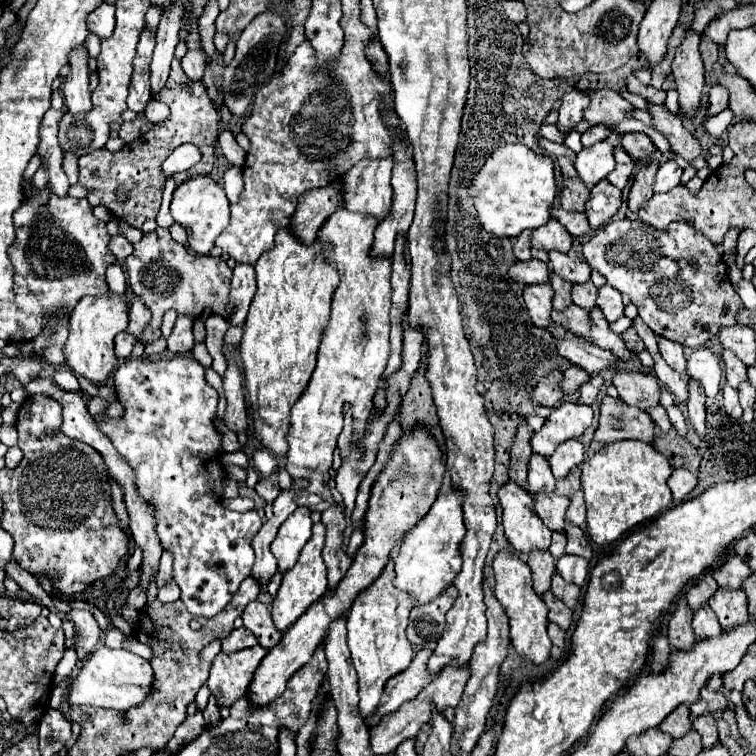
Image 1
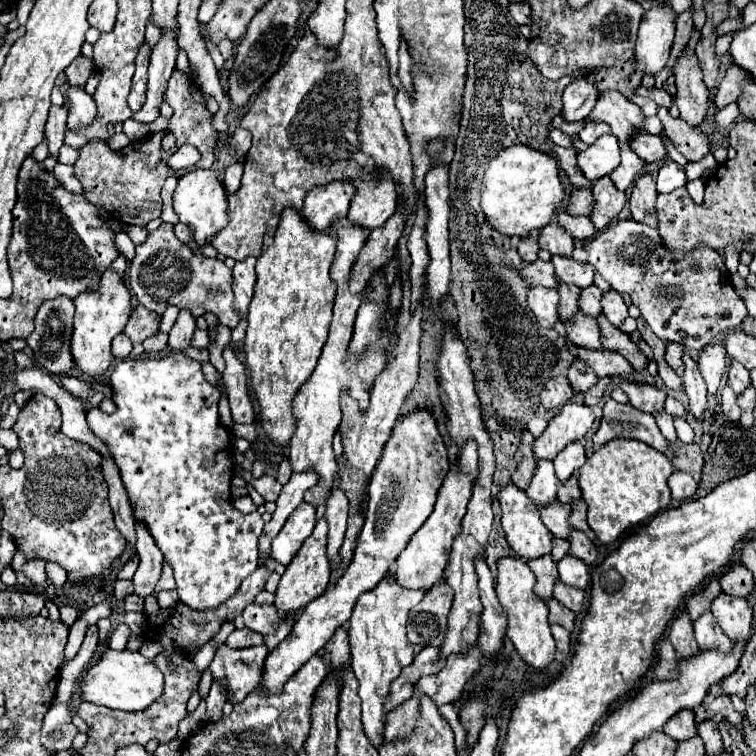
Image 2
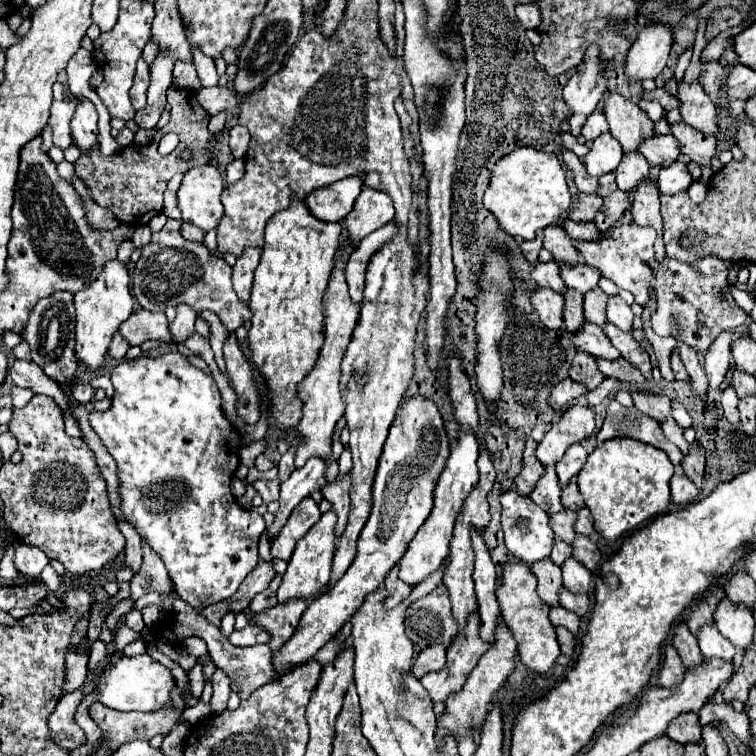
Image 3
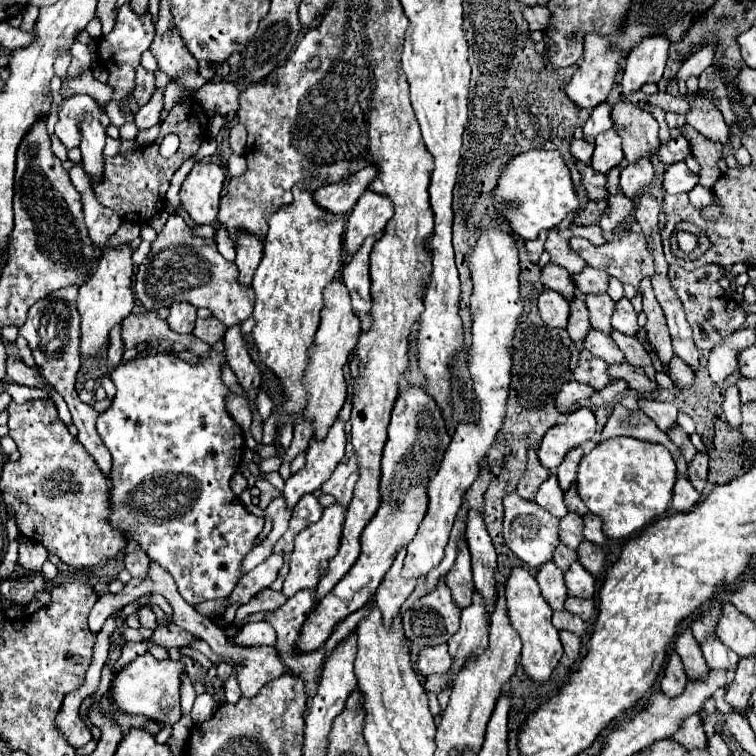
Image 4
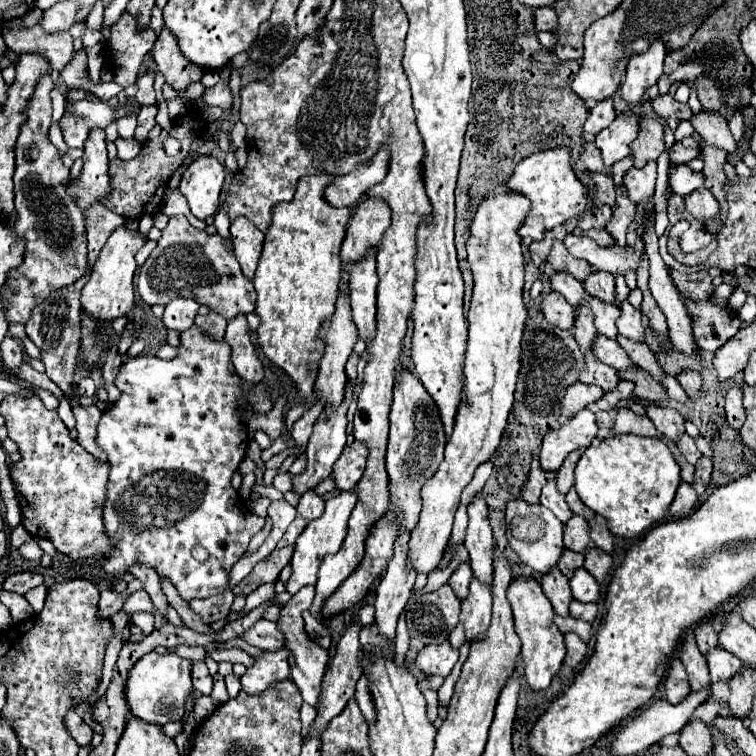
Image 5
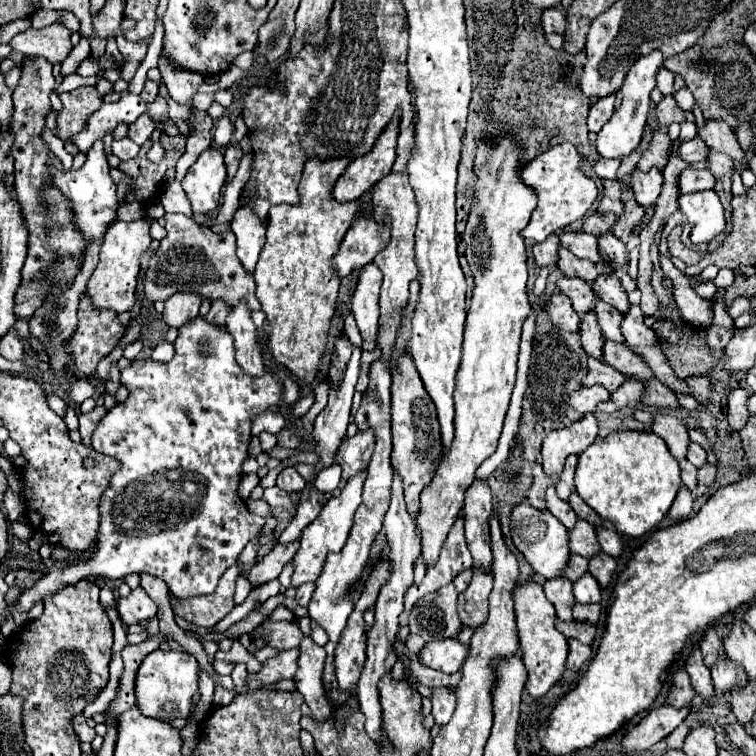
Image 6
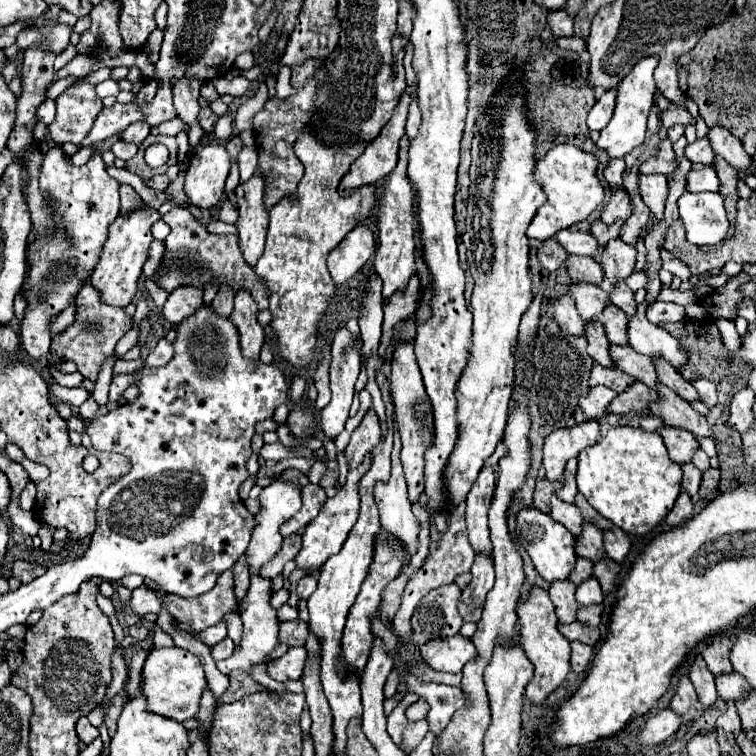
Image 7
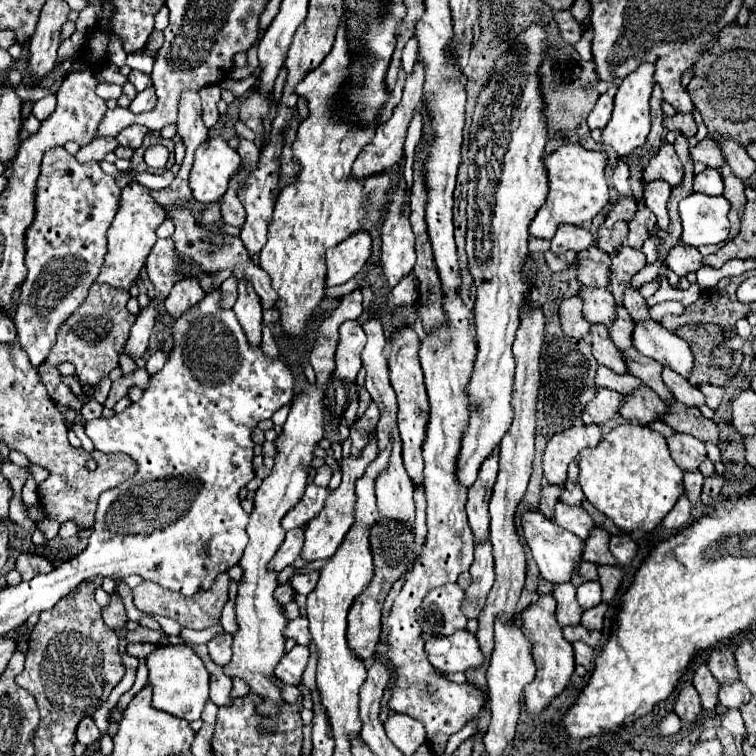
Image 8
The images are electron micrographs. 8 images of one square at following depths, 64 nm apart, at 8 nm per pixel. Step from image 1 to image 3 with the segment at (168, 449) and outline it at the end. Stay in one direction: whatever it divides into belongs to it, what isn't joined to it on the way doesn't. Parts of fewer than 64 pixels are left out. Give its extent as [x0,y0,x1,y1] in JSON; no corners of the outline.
[90,352,266,610]

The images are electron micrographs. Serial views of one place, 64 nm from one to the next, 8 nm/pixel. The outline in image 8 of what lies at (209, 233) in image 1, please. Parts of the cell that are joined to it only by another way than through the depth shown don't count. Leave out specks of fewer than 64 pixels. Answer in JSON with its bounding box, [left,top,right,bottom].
[190,136,240,204]

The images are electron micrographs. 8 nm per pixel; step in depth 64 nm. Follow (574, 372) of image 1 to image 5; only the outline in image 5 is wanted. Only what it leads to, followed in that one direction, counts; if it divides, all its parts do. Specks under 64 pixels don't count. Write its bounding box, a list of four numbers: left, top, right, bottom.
[580,350,620,392]

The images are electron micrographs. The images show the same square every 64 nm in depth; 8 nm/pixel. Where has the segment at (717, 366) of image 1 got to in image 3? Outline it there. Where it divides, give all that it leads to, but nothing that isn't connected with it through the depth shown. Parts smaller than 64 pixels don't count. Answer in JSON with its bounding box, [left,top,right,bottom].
[706,332,748,388]

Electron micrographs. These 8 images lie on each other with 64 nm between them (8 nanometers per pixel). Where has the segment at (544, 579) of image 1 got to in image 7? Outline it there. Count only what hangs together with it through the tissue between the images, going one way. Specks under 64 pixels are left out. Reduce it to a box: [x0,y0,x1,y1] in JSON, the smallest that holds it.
[548,580,580,624]

